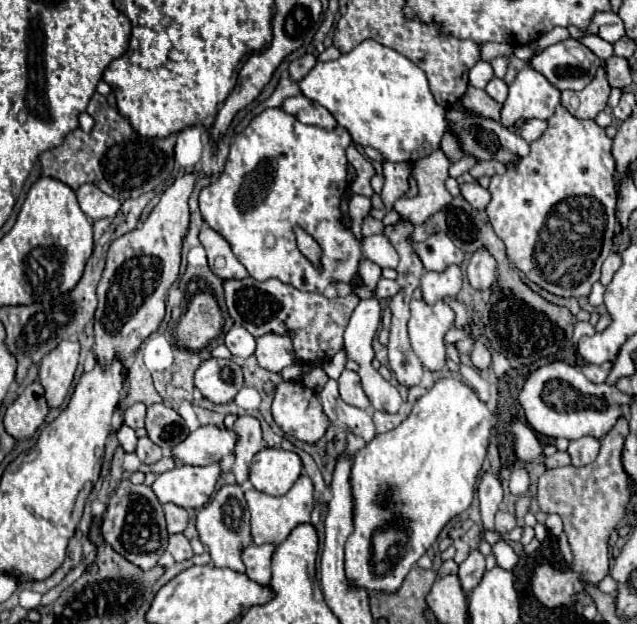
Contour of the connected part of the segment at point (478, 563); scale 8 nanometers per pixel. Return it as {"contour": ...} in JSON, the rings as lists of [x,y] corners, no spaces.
{"contour":[[[478,549],[470,551],[470,555],[466,557],[466,561],[460,565],[460,573],[458,573],[464,591],[470,593],[480,583],[484,571],[486,571],[486,567],[484,567],[484,555]]]}

